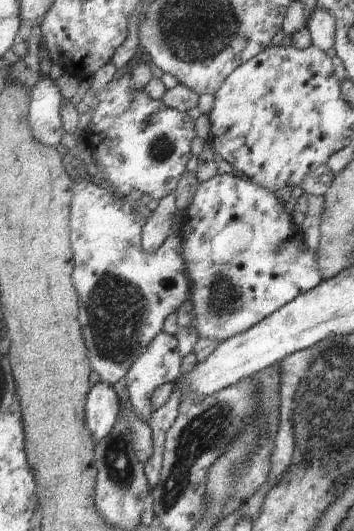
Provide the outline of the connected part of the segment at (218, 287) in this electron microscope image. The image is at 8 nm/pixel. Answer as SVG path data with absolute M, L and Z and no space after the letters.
M216 174L200 182L184 210L179 231L183 239L180 259L191 283L190 327L198 339L222 342L241 334L321 282L315 254L307 250L300 228L293 224L272 191L257 186L249 179Z

